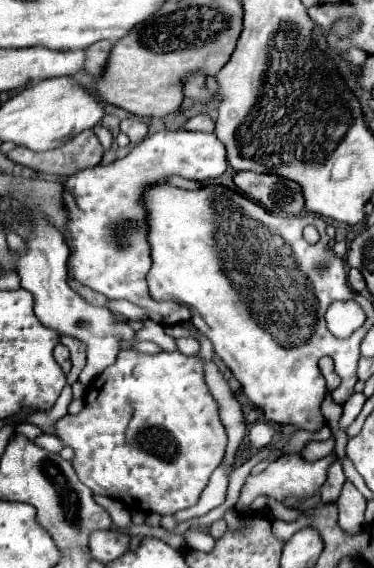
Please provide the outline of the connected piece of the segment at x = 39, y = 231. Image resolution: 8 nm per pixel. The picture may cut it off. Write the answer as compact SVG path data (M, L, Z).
M42 215L28 217L30 223L34 223L34 235L26 241L26 255L20 255L18 259L18 277L22 281L22 287L30 291L36 299L34 313L40 319L42 325L58 331L58 335L68 335L74 339L80 339L86 345L87 361L79 376L84 386L89 386L106 367L114 363L118 355L118 343L120 339L132 339L134 329L128 323L118 323L114 319L114 313L106 307L92 307L88 305L80 295L76 295L66 279L66 259L70 255L64 237L58 229L54 229Z

